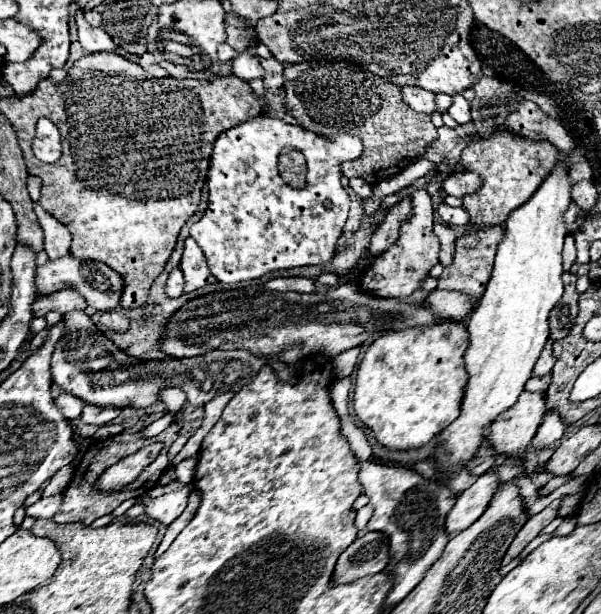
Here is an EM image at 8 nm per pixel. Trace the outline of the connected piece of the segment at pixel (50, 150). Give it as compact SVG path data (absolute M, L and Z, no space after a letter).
M44 117L38 119L32 151L34 151L34 157L42 163L54 163L60 159L60 155L62 155L60 133L52 121L48 121Z

